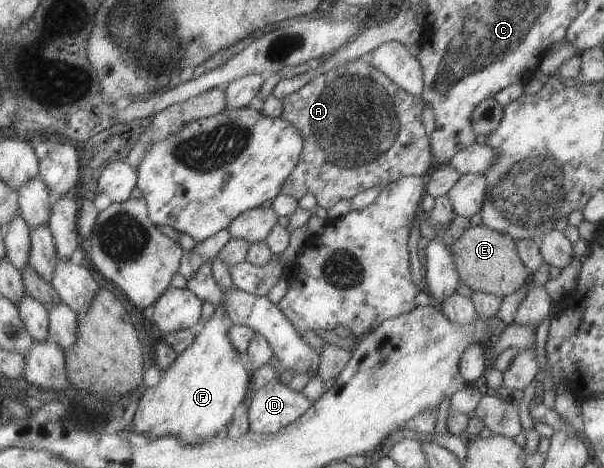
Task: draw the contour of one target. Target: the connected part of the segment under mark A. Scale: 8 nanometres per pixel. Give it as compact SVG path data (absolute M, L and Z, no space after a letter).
M354 59L349 61L349 63L343 63L343 65L337 65L335 69L330 69L325 71L313 79L309 79L303 87L299 87L297 91L285 95L282 99L282 112L280 115L281 119L287 120L301 135L303 139L303 147L301 153L299 154L299 161L295 163L293 171L287 175L287 179L283 181L281 185L280 193L283 195L291 195L297 201L306 193L311 193L316 199L317 206L324 207L326 210L331 209L337 201L342 201L343 199L349 200L350 198L357 195L365 189L371 187L385 187L385 184L397 181L397 179L403 176L421 176L426 174L427 169L431 167L431 148L429 147L429 141L427 141L427 135L425 135L425 130L423 129L421 111L423 111L424 101L421 96L414 96L407 94L400 87L397 87L393 81L390 81L389 77L385 77L377 67L371 67L369 63L363 62L359 59Z

